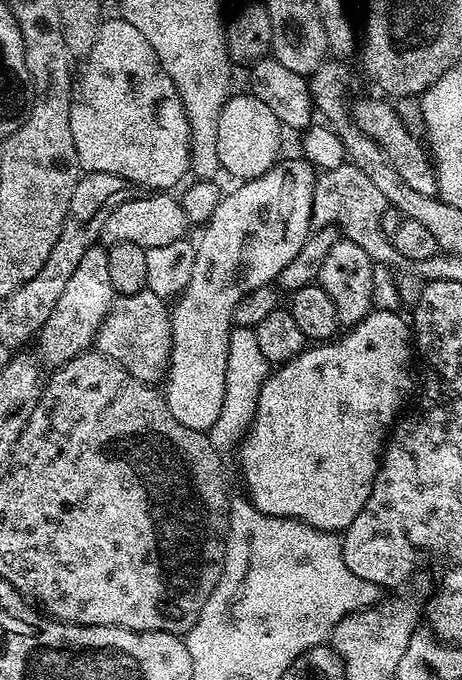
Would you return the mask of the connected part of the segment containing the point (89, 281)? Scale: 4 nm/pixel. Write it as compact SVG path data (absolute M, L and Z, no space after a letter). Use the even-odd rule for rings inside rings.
M94 246L82 254L82 262L78 262L78 270L74 270L70 282L66 282L66 290L62 290L62 298L58 298L50 318L42 326L38 333L40 340L39 359L59 370L64 364L68 364L76 356L89 351L96 343L96 335L104 325L114 303L114 293L110 282L110 270L108 269L108 253L103 247Z

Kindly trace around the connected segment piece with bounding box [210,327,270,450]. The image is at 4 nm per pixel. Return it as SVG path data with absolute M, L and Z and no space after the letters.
M233 327L228 343L226 358L226 390L222 398L222 414L218 414L218 422L210 430L212 445L221 450L235 449L256 416L256 403L260 397L260 386L270 375L270 365L262 358L262 350L258 350L256 334L250 328Z

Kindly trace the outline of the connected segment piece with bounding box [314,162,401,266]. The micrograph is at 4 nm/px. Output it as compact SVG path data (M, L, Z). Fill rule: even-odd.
M351 162L319 173L314 197L314 220L317 225L337 224L339 235L366 250L373 265L395 266L401 263L400 255L391 239L382 232L382 214L389 206L387 198Z

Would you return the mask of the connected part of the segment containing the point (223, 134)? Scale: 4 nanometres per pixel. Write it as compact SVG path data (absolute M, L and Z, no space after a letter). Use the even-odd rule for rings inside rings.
M248 92L231 95L219 116L216 145L221 169L241 181L256 179L268 172L280 156L280 132L280 121L264 102Z

